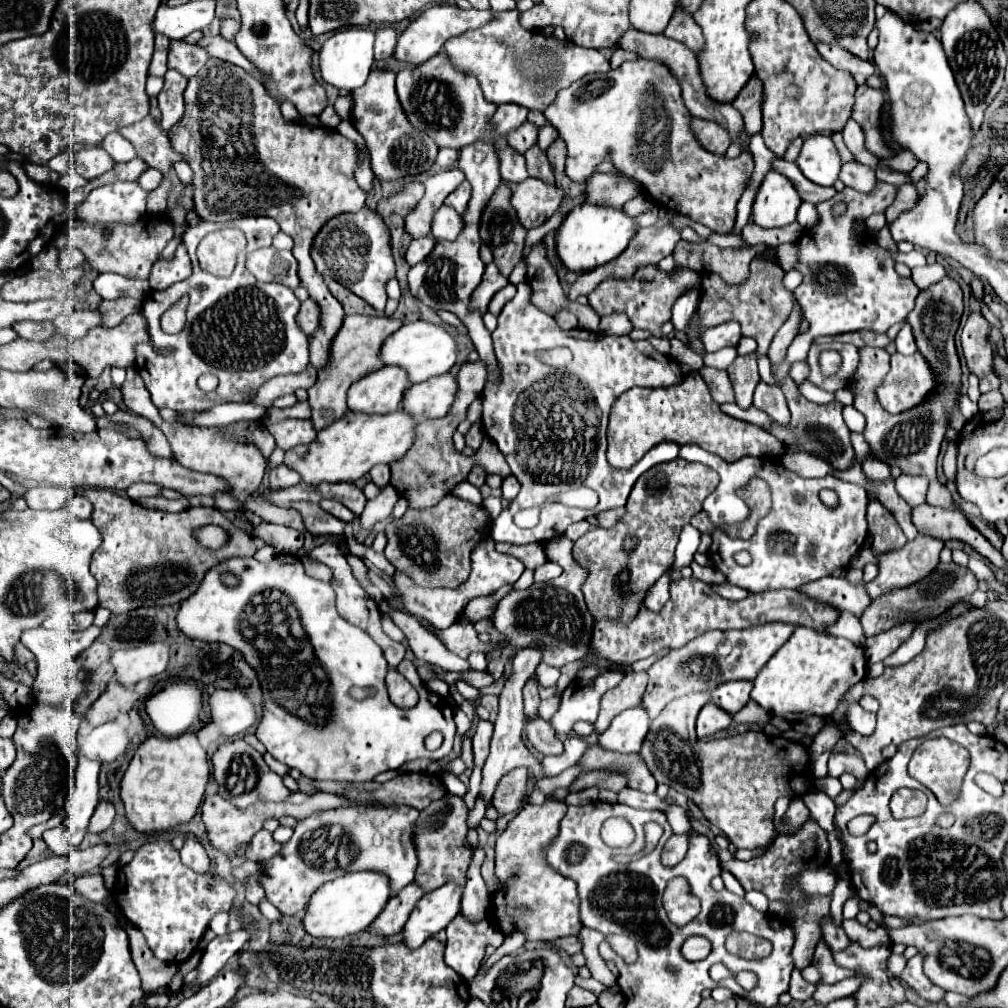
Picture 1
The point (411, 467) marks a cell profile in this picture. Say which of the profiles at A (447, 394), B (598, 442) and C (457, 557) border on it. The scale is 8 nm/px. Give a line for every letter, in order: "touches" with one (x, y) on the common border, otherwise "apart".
A: touches (450, 406)
B: touches (501, 453)
C: touches (430, 508)

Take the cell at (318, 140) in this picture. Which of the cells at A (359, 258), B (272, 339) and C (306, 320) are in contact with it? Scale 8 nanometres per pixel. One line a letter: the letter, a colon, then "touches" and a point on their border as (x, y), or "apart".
A: touches (320, 228)
B: touches (245, 217)
C: touches (320, 311)

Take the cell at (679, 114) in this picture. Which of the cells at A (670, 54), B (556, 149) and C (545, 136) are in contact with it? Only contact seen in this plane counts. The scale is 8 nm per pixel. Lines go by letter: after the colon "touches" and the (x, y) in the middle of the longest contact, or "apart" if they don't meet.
A: touches (676, 79)
B: touches (566, 151)
C: touches (554, 127)

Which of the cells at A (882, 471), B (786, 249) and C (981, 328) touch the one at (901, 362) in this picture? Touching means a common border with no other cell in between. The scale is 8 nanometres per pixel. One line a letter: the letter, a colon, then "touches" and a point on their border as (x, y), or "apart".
A: apart
B: apart
C: apart

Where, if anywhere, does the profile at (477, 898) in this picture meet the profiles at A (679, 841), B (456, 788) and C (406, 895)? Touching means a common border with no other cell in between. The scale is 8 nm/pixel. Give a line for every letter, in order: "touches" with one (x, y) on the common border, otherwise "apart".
A: apart
B: apart
C: apart

